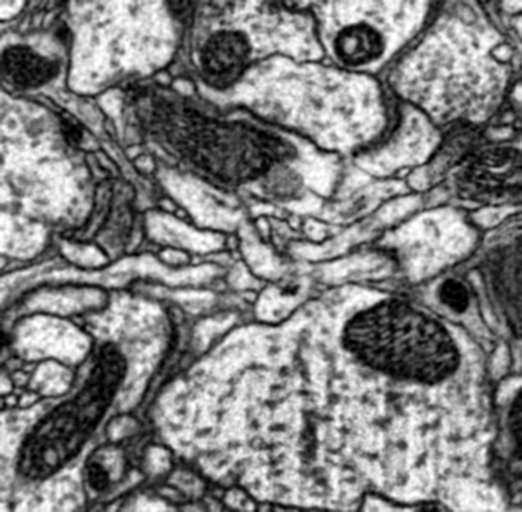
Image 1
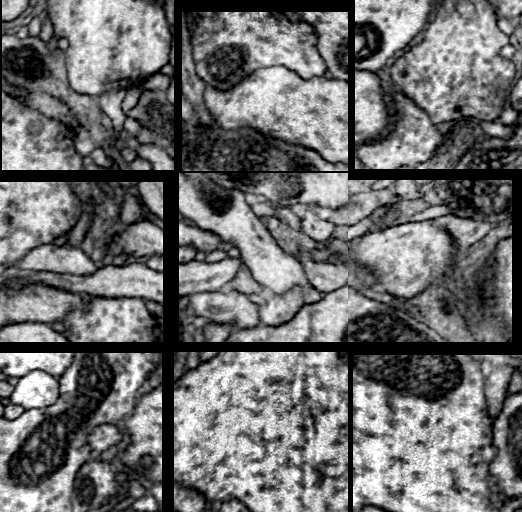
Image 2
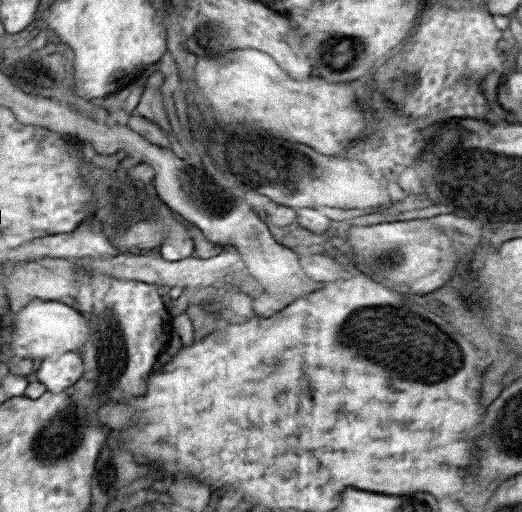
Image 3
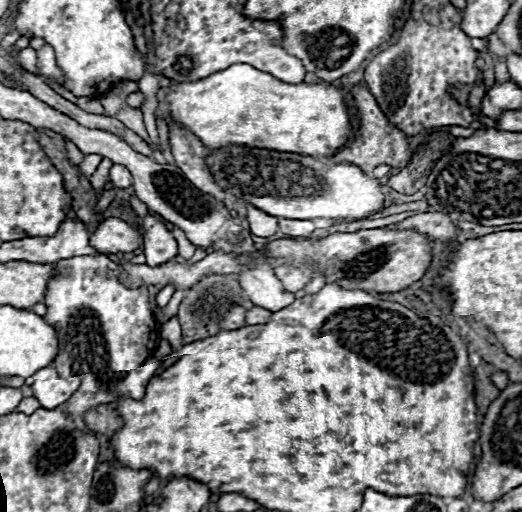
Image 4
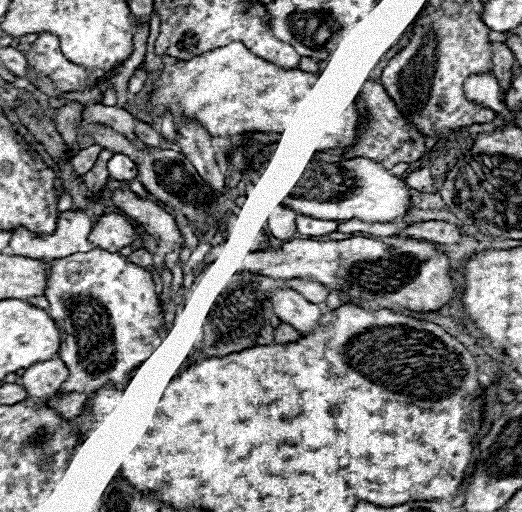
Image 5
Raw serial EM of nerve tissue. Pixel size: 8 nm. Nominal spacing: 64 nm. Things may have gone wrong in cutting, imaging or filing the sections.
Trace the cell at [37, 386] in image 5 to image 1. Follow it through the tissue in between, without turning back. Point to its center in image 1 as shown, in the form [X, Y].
[50, 379]

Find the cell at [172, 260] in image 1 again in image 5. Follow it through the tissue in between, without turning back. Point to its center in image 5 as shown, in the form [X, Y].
[158, 225]

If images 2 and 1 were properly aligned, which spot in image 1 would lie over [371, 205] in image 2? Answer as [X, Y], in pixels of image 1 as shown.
[381, 196]

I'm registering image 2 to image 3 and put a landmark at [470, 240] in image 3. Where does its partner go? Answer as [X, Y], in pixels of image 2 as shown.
[461, 240]

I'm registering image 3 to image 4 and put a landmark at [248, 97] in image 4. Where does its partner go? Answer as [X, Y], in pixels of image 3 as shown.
[258, 84]

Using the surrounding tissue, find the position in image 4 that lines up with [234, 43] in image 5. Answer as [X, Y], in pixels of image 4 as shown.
[232, 65]

